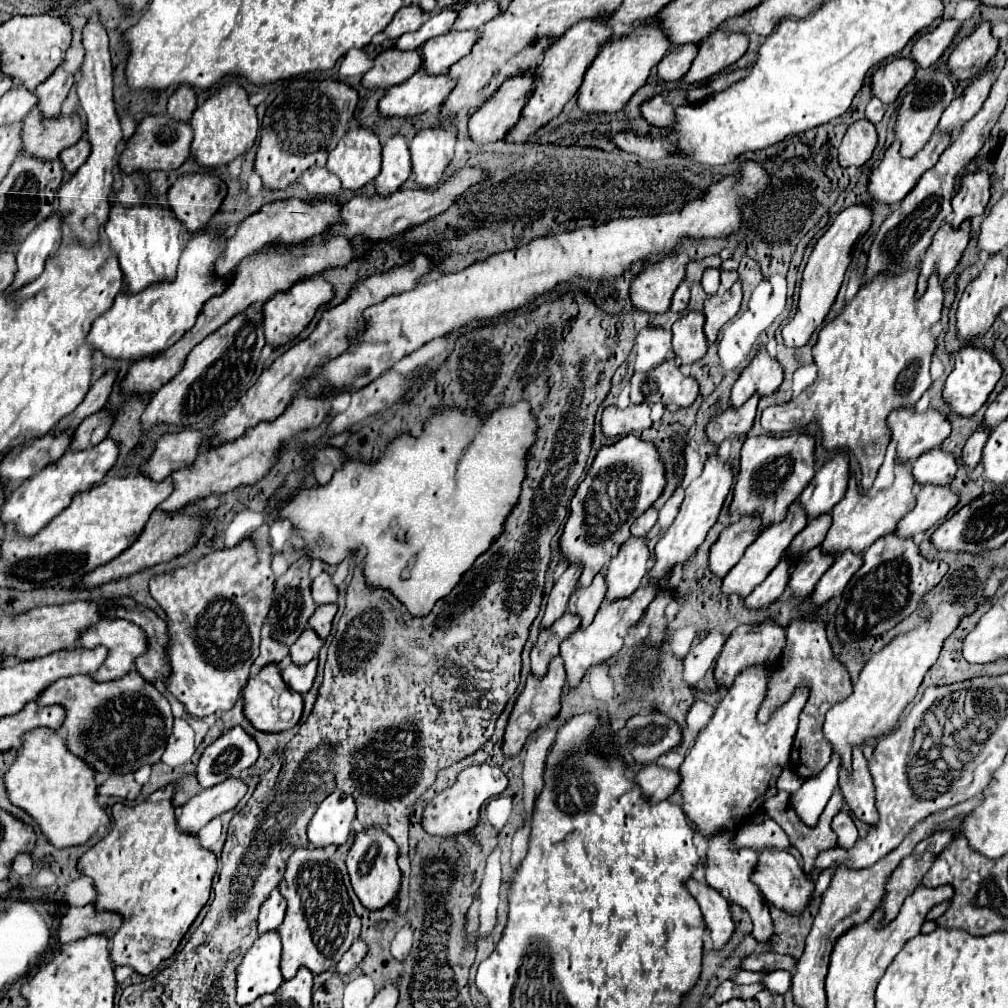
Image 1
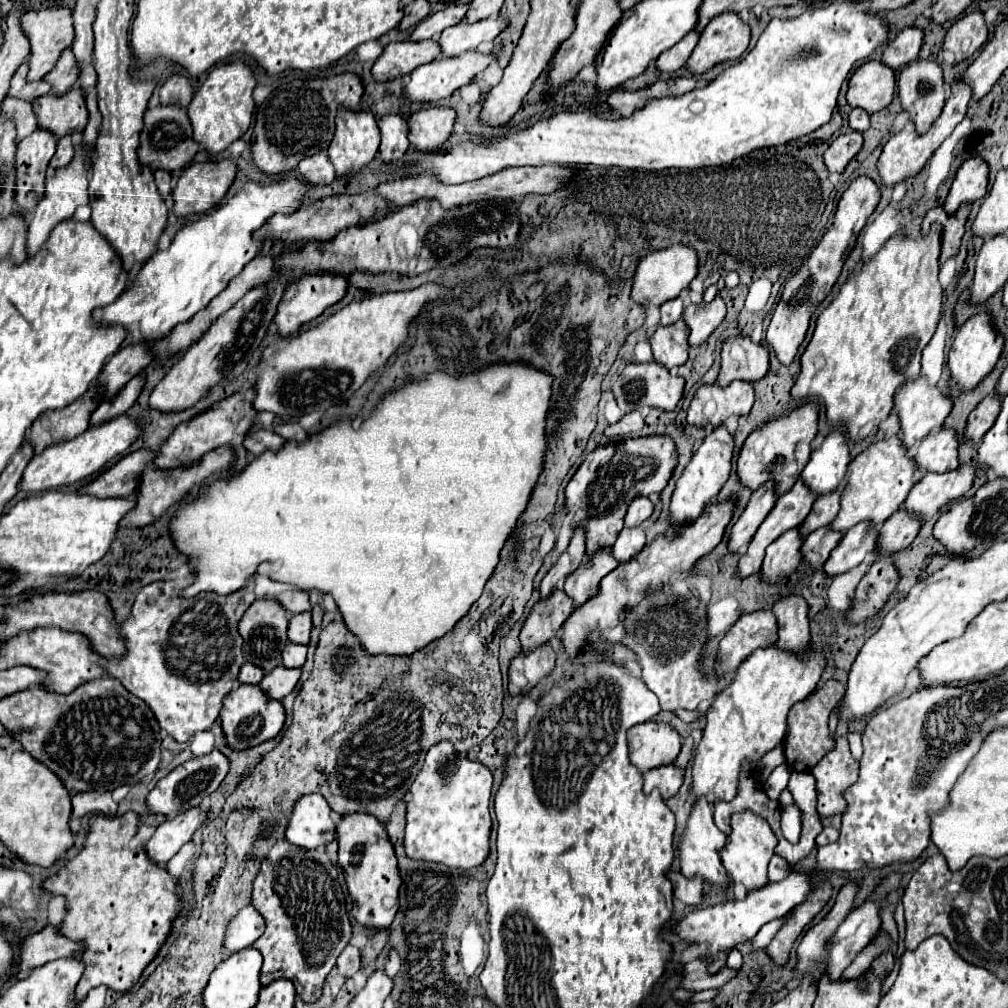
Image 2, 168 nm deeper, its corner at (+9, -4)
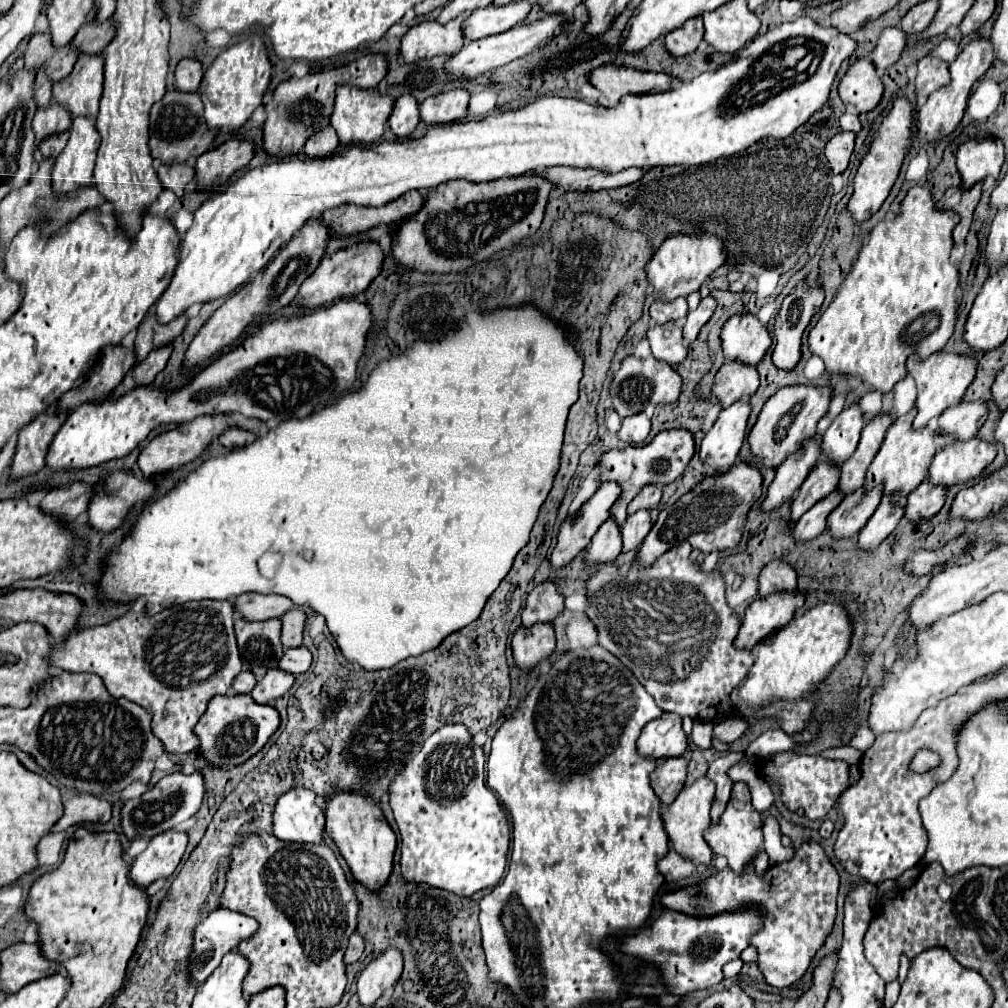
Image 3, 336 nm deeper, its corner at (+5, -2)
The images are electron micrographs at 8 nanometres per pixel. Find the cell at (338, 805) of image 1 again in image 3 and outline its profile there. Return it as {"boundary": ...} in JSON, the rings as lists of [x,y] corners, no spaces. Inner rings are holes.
{"boundary":[[[291,788],[283,796],[279,796],[275,810],[273,810],[271,834],[283,842],[313,842],[313,844],[321,842],[323,828],[325,828],[325,816],[323,816],[323,808],[319,808],[315,798],[317,794],[307,788]]]}

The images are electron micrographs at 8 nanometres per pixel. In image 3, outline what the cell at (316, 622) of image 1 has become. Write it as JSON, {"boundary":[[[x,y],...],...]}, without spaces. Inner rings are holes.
{"boundary":[[[291,608],[281,618],[281,644],[285,648],[301,646],[303,640],[303,626],[305,626],[305,614],[297,608]]]}

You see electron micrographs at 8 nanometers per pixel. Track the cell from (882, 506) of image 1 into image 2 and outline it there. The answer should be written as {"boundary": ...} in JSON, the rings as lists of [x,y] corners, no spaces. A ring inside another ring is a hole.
{"boundary":[[[897,436],[873,444],[849,464],[847,482],[841,490],[841,510],[831,522],[831,528],[837,532],[847,532],[859,522],[869,522],[869,528],[877,528],[901,508],[919,478],[919,468],[915,466],[915,462],[911,462],[911,458],[905,456],[905,450],[899,446]]]}

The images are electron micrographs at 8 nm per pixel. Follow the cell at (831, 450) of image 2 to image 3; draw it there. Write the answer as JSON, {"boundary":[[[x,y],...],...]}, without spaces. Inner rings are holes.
{"boundary":[[[853,402],[833,420],[829,430],[825,432],[821,442],[823,456],[831,462],[843,464],[843,460],[847,460],[855,452],[863,426],[863,410],[859,402]]]}

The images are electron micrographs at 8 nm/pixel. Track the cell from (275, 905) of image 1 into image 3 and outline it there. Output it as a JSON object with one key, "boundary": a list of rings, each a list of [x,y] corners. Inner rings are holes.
{"boundary":[[[213,910],[205,920],[201,920],[195,926],[195,934],[193,934],[193,948],[189,954],[189,976],[191,976],[191,984],[199,986],[203,984],[211,972],[221,964],[221,958],[235,948],[235,944],[239,944],[241,938],[247,938],[255,932],[257,924],[255,920],[251,920],[249,916],[243,916],[239,912],[233,910]]]}

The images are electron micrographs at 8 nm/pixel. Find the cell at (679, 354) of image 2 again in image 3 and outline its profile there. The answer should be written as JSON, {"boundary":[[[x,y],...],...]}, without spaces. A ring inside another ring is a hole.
{"boundary":[[[677,322],[655,324],[647,332],[651,352],[657,360],[667,362],[671,366],[679,366],[687,358],[687,346],[683,344],[681,326]]]}

